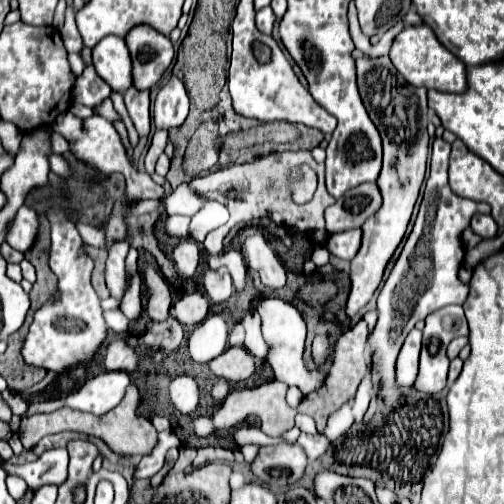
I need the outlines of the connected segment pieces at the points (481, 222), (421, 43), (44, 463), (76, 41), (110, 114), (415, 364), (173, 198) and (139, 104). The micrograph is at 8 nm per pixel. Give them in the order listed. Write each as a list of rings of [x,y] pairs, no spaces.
[[[475,214],[471,218],[471,228],[481,238],[495,238],[497,236],[497,224],[489,214]]]
[[[405,26],[393,40],[389,58],[397,72],[413,86],[435,88],[439,92],[463,92],[465,90],[465,64],[453,56],[433,34],[429,26]]]
[[[53,448],[43,452],[35,462],[25,464],[25,474],[19,474],[27,486],[39,488],[43,484],[61,484],[67,478],[69,454],[67,448]]]
[[[67,6],[65,10],[65,24],[61,28],[61,38],[65,42],[65,50],[69,54],[79,54],[81,48],[83,48],[83,40],[81,40],[81,34],[77,30],[77,24],[75,24],[75,10],[73,6]]]
[[[103,100],[99,106],[95,106],[93,108],[93,112],[95,114],[99,114],[99,116],[103,116],[105,120],[109,120],[109,122],[117,122],[117,120],[121,120],[121,116],[115,112],[115,108],[113,108],[113,102],[111,100]]]
[[[415,328],[405,338],[401,352],[397,356],[395,378],[399,386],[413,386],[419,368],[419,350],[421,350],[421,330]]]
[[[181,184],[173,190],[171,196],[165,198],[163,204],[168,215],[185,214],[185,216],[193,216],[203,206],[203,200],[197,194],[193,194],[187,188],[187,184]]]
[[[135,88],[125,90],[123,92],[123,100],[125,100],[125,108],[129,112],[131,122],[135,124],[135,130],[139,132],[139,136],[147,136],[149,134],[149,92],[139,92]]]

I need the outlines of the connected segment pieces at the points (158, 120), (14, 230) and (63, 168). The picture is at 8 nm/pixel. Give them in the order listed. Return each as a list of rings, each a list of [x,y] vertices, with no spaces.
[[[171,78],[155,98],[155,126],[157,128],[175,128],[181,126],[189,112],[189,96],[179,78]]]
[[[21,206],[21,210],[17,210],[9,226],[7,242],[19,252],[27,252],[35,240],[37,226],[39,226],[39,220],[37,220],[35,210],[31,210],[29,206]]]
[[[57,154],[49,156],[49,166],[51,166],[51,170],[53,170],[55,174],[59,174],[59,176],[69,176],[69,166],[67,166],[67,162],[65,162],[61,156],[57,156]]]

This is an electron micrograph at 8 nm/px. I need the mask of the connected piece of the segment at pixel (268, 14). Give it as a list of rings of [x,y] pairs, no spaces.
[[[266,6],[257,11],[257,28],[259,28],[263,34],[271,34],[273,24],[275,24],[275,14],[271,12],[270,6]]]

